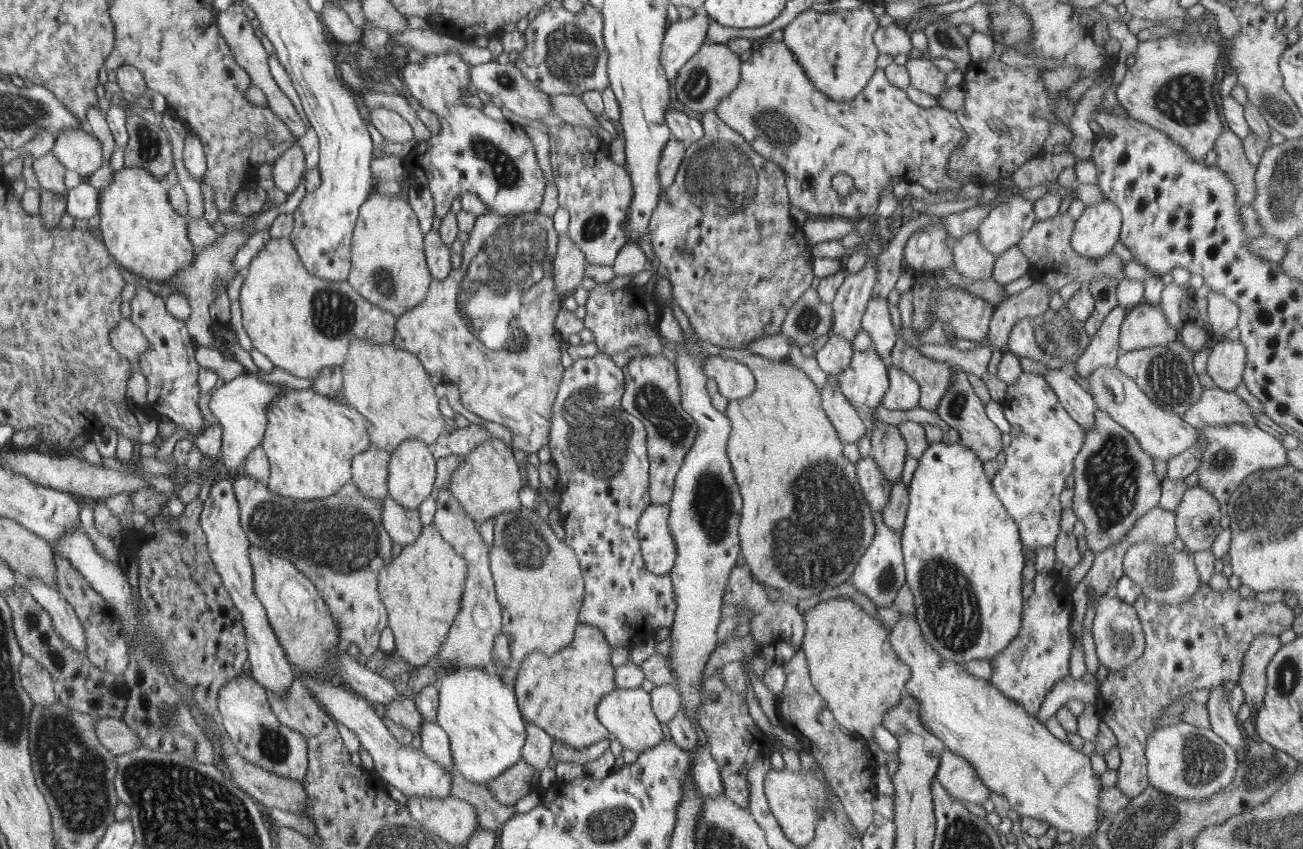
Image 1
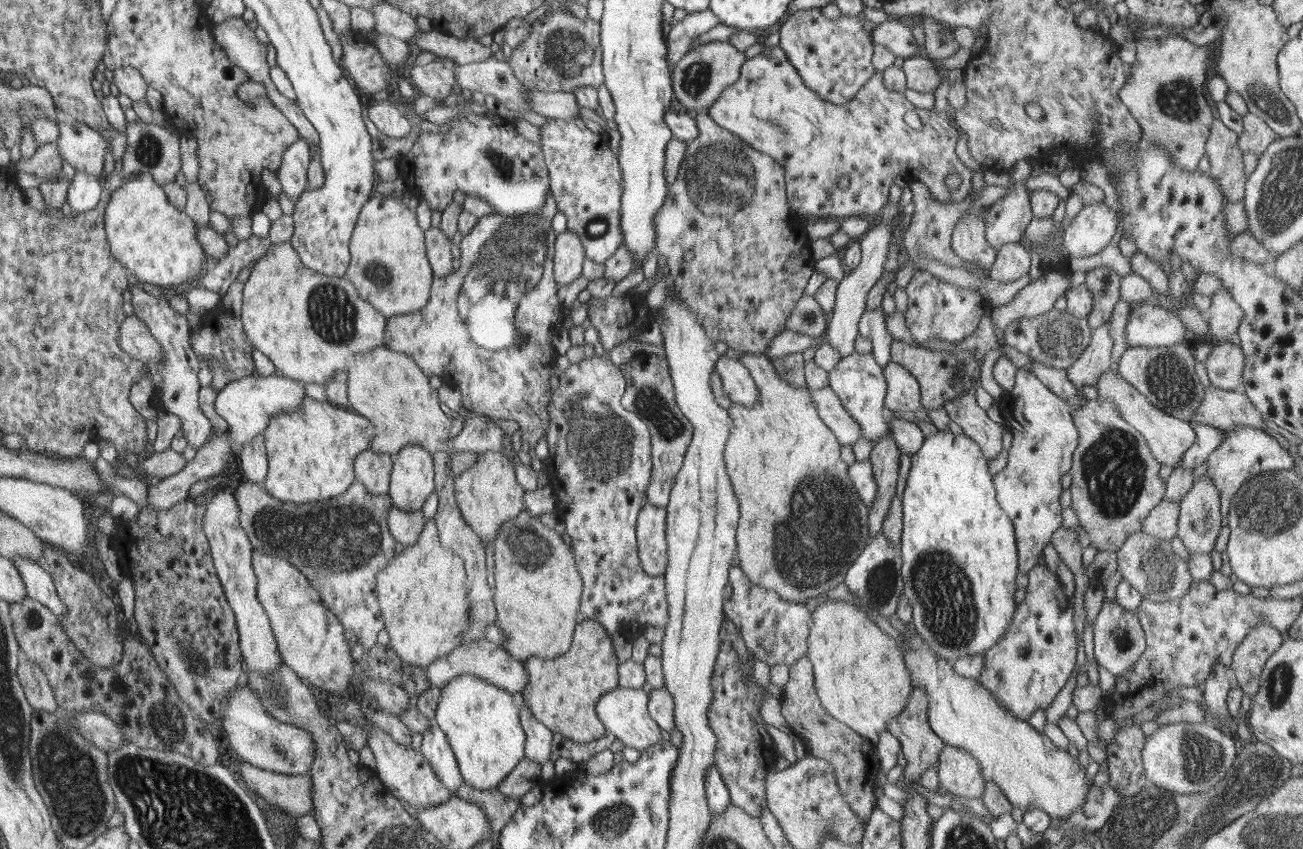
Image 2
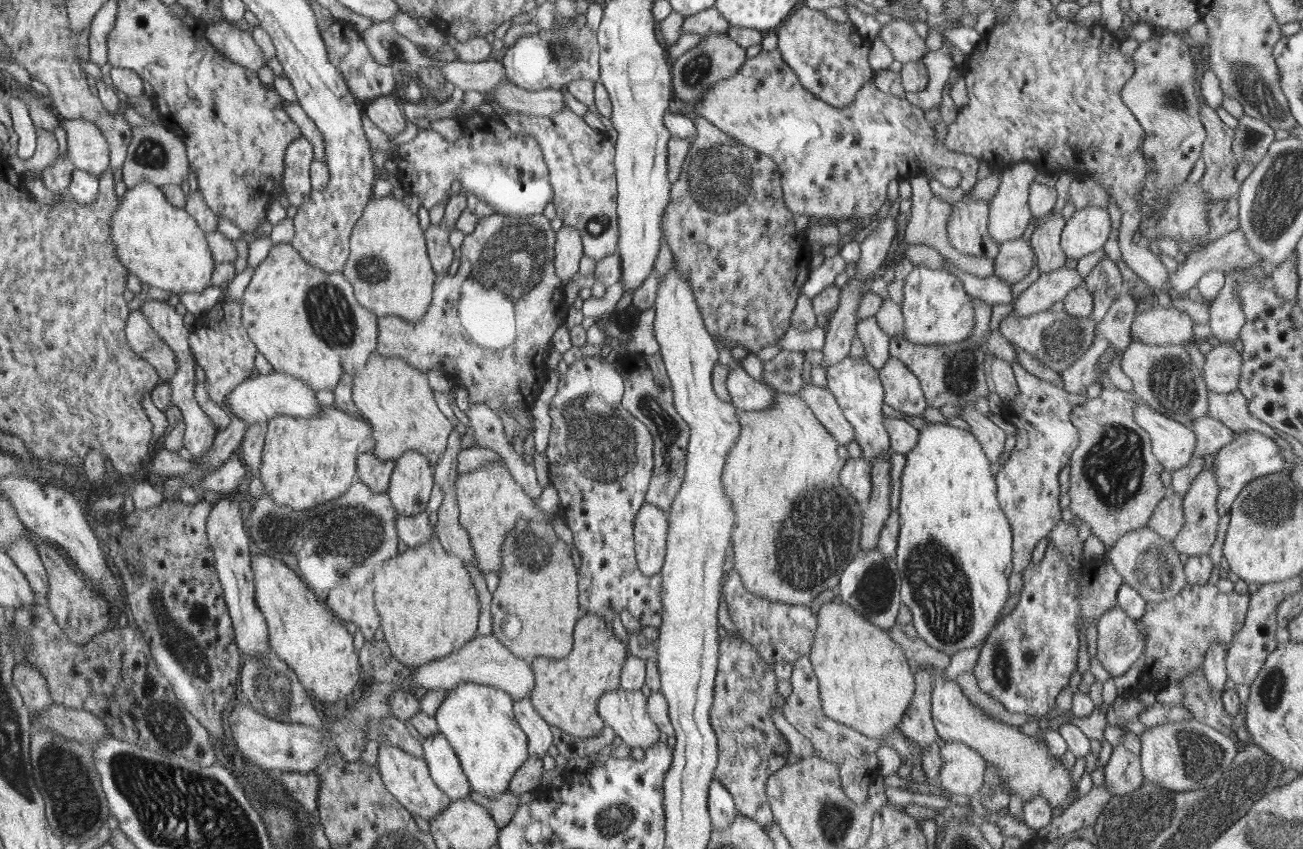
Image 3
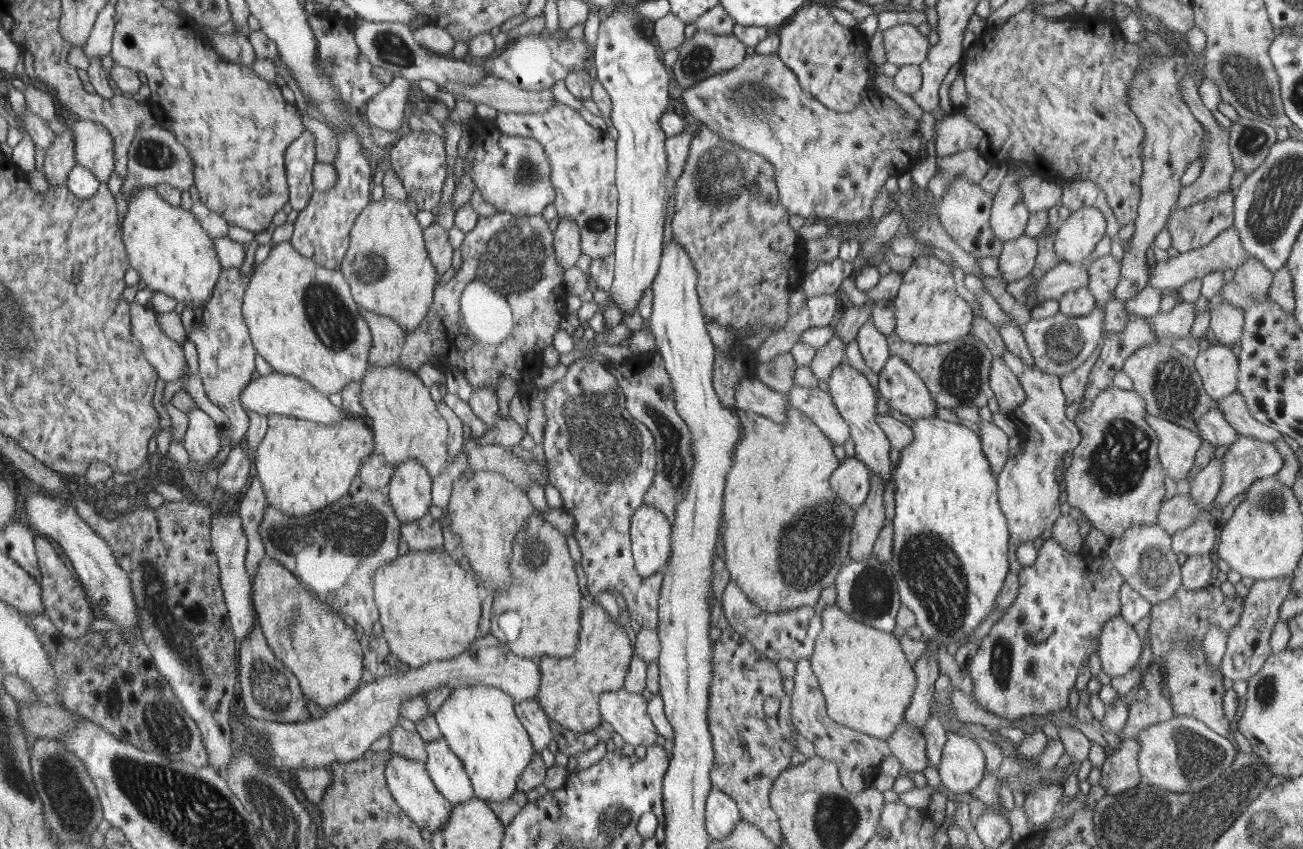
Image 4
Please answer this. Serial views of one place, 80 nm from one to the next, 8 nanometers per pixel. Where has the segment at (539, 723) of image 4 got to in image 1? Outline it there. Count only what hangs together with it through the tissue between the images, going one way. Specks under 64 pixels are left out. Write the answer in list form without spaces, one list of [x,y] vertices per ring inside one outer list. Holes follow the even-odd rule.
[[[524,722],[527,739],[525,740],[520,759],[533,769],[541,771],[549,762],[552,739],[539,726]]]

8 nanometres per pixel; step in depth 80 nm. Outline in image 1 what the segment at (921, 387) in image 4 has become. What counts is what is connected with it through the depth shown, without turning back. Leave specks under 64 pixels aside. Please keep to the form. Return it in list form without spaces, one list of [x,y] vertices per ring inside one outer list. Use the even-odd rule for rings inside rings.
[[[888,366],[888,389],[883,393],[880,405],[885,410],[909,411],[918,406],[920,390],[917,381],[897,368]]]

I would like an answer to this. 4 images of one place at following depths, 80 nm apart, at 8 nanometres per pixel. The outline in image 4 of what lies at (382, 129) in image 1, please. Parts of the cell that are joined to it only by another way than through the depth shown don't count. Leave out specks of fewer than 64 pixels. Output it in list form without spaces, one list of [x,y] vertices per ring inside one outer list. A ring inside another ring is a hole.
[[[392,77],[392,82],[383,91],[373,95],[365,103],[365,118],[369,124],[383,130],[397,130],[403,120],[403,106],[407,102],[407,94],[407,79]]]

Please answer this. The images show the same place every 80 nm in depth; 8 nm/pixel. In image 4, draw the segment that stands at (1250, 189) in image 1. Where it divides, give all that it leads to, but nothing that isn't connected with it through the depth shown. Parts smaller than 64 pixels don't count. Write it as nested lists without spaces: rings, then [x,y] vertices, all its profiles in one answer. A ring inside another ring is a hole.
[[[1184,74],[1180,80],[1180,93],[1182,94],[1184,103],[1189,107],[1189,110],[1195,117],[1195,120],[1197,120],[1202,128],[1208,132],[1208,141],[1206,142],[1204,150],[1206,157],[1202,162],[1202,168],[1199,176],[1190,185],[1181,186],[1177,194],[1175,207],[1183,208],[1194,203],[1198,203],[1199,201],[1203,201],[1205,198],[1217,196],[1220,192],[1231,190],[1230,178],[1235,168],[1232,163],[1228,147],[1229,130],[1224,129],[1220,124],[1217,124],[1217,121],[1213,118],[1212,111],[1210,111],[1206,106],[1203,106],[1198,95],[1197,82]]]

